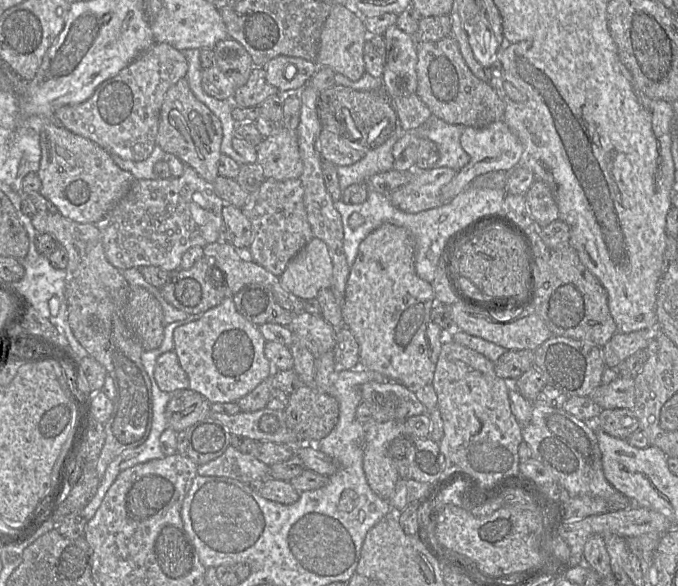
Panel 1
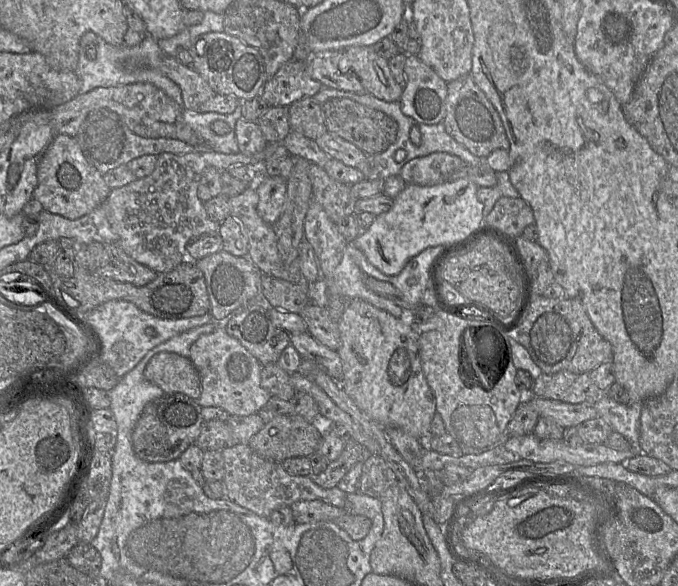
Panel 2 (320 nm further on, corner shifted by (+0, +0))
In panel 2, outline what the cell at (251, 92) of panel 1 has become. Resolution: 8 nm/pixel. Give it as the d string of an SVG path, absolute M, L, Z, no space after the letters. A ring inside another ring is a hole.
M293 59L266 81L258 97L269 107L289 107L305 97L313 97L322 88L323 85L308 74L307 61Z

